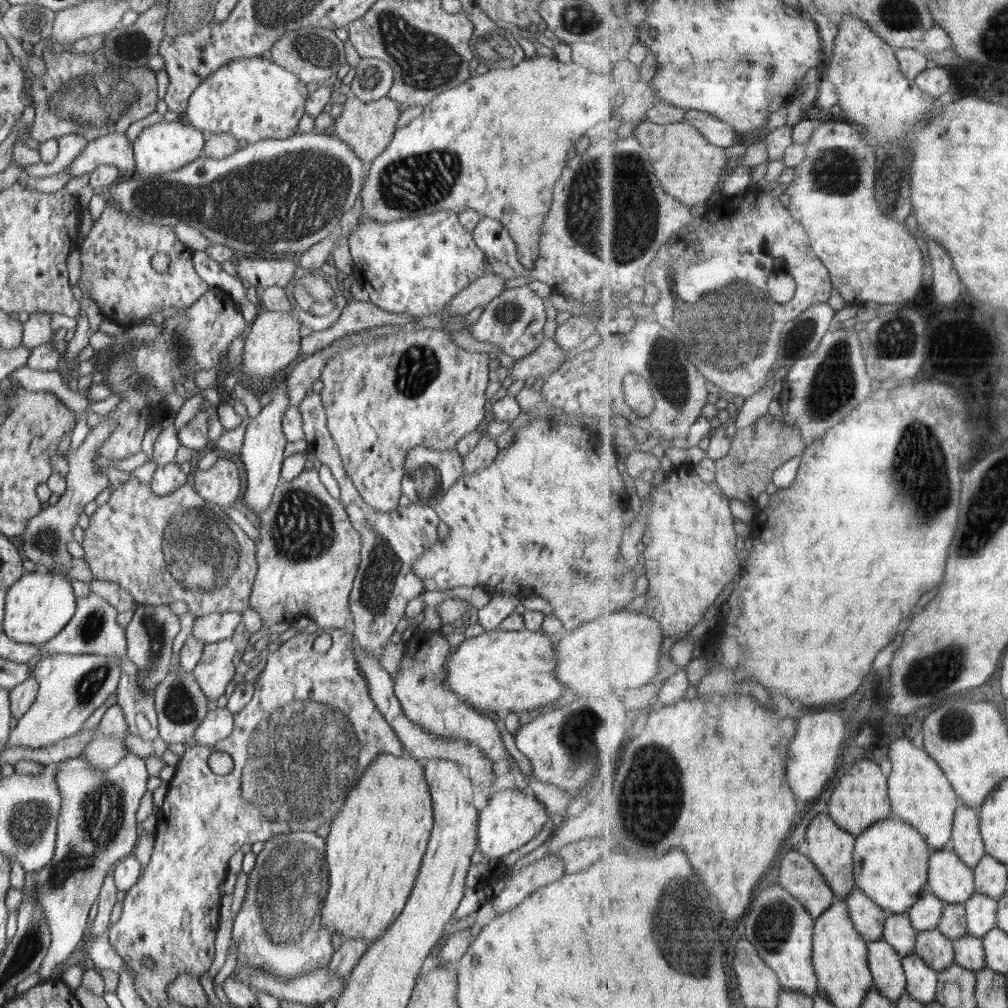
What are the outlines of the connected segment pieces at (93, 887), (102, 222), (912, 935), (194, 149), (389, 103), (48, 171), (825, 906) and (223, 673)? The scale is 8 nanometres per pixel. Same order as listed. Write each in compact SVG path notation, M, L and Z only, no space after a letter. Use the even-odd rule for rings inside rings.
M130 753L120 759L114 768L96 770L86 764L82 756L74 756L59 764L60 770L56 774L56 785L60 789L61 809L57 818L57 838L55 854L48 865L37 871L35 880L35 897L45 912L46 923L51 934L51 943L39 968L41 982L50 980L52 970L64 962L76 950L78 942L84 938L84 930L88 922L90 907L99 897L105 876L120 862L121 859L134 853L138 843L138 824L136 811L140 806L140 799L147 791L148 772L142 758Z
M110 203L106 204L100 218L94 221L90 234L84 238L80 246L82 276L77 284L86 297L96 301L100 313L105 318L130 327L142 323L144 318L154 313L165 313L171 308L177 310L190 308L208 292L210 286L196 273L193 258L194 251L178 240L174 228L141 223L134 215L127 215ZM159 252L166 253L170 258L168 270L164 273L155 272L150 264L152 257Z
M892 913L886 923L885 939L907 957L917 952L919 932L909 913Z
M180 119L174 121L160 121L150 127L142 129L142 133L131 144L136 172L143 175L158 175L174 172L184 168L202 155L205 145L202 131L194 128L190 123Z
M349 95L343 103L342 112L335 118L334 134L346 143L360 160L370 164L392 140L397 130L400 116L399 103L391 98L382 97L375 101L364 102L358 97Z
M76 133L61 136L58 154L52 162L40 161L25 167L18 165L17 168L25 171L26 175L36 176L36 178L44 178L44 176L64 172L80 156L88 143L89 141L84 140L84 136L78 136Z
M790 852L790 854L784 858L784 862L781 862L779 884L790 890L790 892L793 892L803 901L817 919L838 902L838 893L828 882L825 873L821 871L821 868L812 857L809 855L804 856L802 852Z
M231 638L205 644L203 655L192 673L201 691L209 700L220 698L226 686L233 681L236 670L234 654L236 654L236 644Z

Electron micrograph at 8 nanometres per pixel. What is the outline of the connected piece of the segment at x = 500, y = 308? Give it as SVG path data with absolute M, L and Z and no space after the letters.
M528 285L503 290L500 296L484 307L481 316L471 326L471 334L480 342L490 342L497 346L496 352L521 359L535 351L546 338L542 331L547 320L546 303Z

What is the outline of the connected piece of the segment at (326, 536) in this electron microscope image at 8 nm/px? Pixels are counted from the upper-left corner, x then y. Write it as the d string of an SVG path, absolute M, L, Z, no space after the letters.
M314 468L303 470L294 480L279 480L269 501L268 508L258 515L259 541L255 543L257 573L251 588L249 606L260 614L266 628L300 616L312 616L322 630L346 628L350 616L349 596L361 561L361 538L341 501L328 493L318 478L318 470Z

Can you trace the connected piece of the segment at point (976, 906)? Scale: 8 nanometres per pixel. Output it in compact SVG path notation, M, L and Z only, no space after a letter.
M980 892L976 893L967 902L970 933L984 938L989 932L998 928L1000 907L997 898Z

